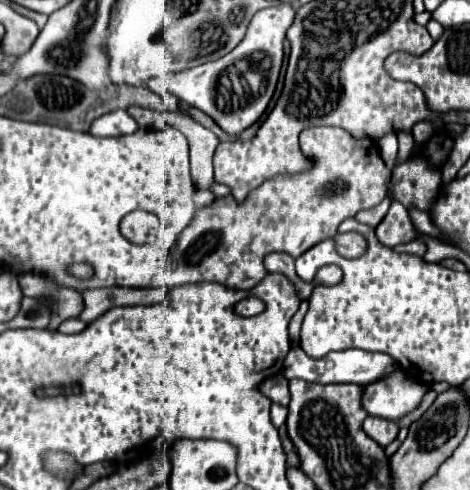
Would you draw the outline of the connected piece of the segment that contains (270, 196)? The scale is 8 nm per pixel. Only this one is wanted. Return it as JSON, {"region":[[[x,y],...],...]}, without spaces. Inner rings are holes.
{"region":[[[310,127],[300,133],[300,149],[314,163],[310,171],[266,179],[260,187],[252,189],[242,203],[232,195],[226,195],[216,197],[210,205],[198,209],[194,221],[190,221],[190,225],[178,235],[178,241],[170,251],[172,275],[166,283],[168,287],[220,283],[232,289],[252,289],[258,281],[262,281],[262,277],[266,277],[266,269],[262,265],[262,257],[266,257],[266,253],[286,251],[296,259],[326,237],[334,237],[344,219],[354,217],[362,209],[372,209],[386,197],[386,185],[392,171],[384,165],[376,141],[350,137],[350,133],[342,127]]]}

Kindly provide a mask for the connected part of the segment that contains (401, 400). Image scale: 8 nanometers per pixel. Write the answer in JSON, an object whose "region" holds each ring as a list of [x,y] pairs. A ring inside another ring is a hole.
{"region":[[[396,369],[390,377],[382,377],[382,381],[366,385],[362,391],[362,409],[366,409],[368,415],[392,421],[414,411],[430,387],[416,379],[408,379],[406,371]]]}

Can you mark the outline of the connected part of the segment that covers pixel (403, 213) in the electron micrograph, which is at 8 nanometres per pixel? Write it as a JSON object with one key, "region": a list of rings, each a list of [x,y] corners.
{"region":[[[394,201],[390,205],[386,217],[376,227],[376,237],[386,247],[408,243],[408,241],[416,239],[418,235],[420,235],[420,231],[412,225],[412,219],[410,219],[408,211],[402,209],[402,205],[398,201]]]}

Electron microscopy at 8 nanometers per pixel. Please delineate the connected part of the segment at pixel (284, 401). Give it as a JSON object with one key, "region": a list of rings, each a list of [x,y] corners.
{"region":[[[274,375],[274,377],[267,378],[259,389],[268,399],[272,399],[274,403],[280,403],[284,407],[288,406],[291,400],[289,381],[284,375]]]}

